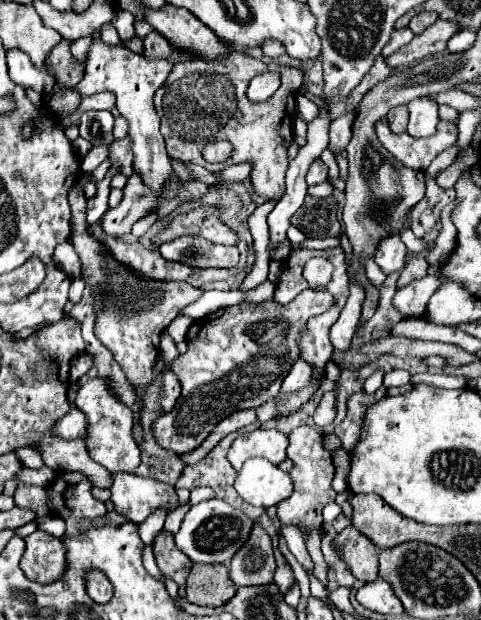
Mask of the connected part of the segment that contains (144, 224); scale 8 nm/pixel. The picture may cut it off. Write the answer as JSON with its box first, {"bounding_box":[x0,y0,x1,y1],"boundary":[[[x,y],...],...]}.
{"bounding_box":[132,212,156,238],"boundary":[[[152,212],[152,214],[146,214],[146,218],[140,218],[134,226],[132,226],[132,234],[136,236],[136,238],[140,238],[140,236],[144,236],[148,230],[150,230],[150,226],[156,222],[156,214]]]}

